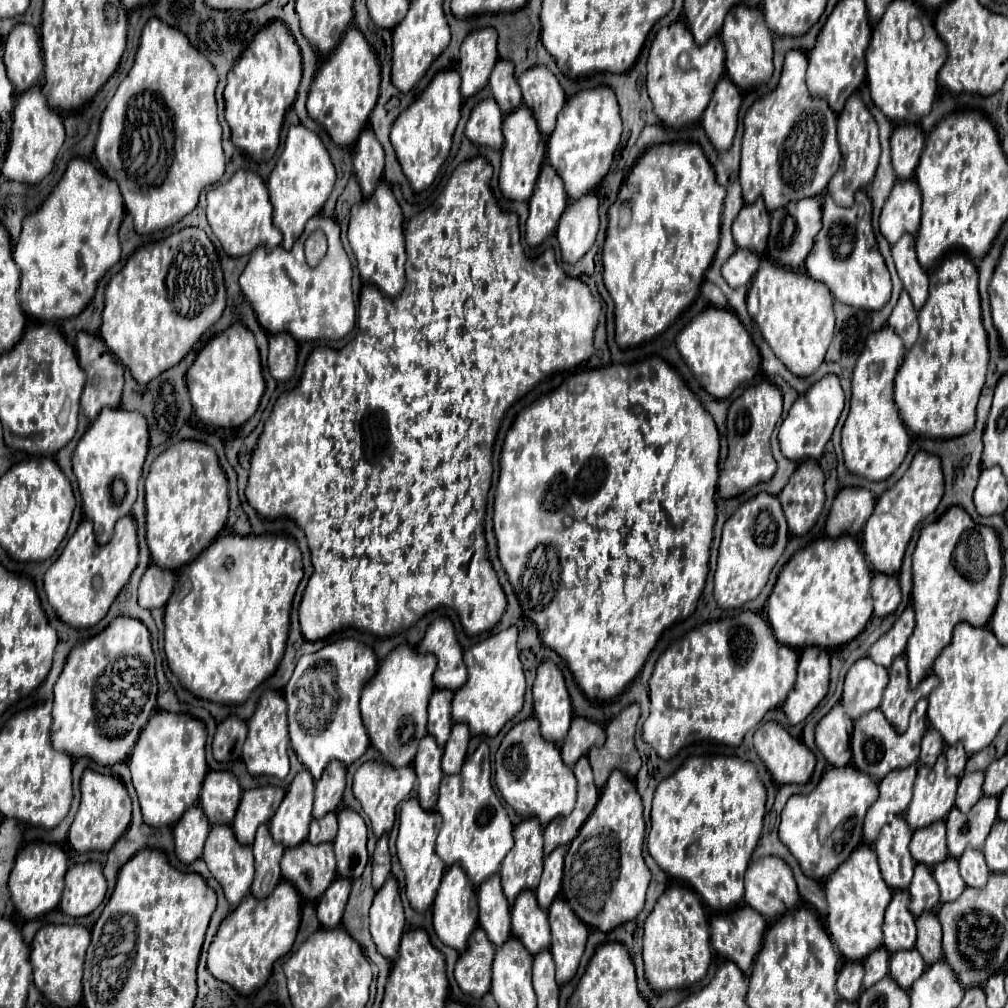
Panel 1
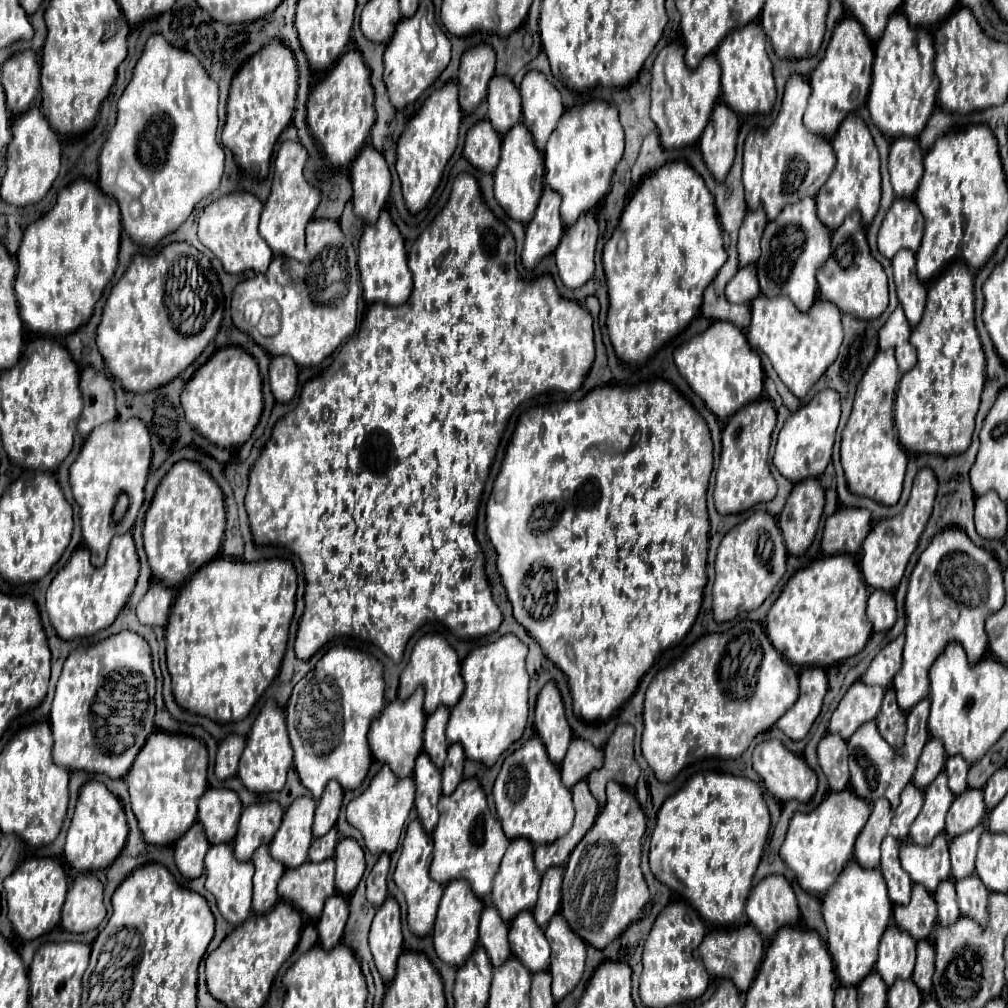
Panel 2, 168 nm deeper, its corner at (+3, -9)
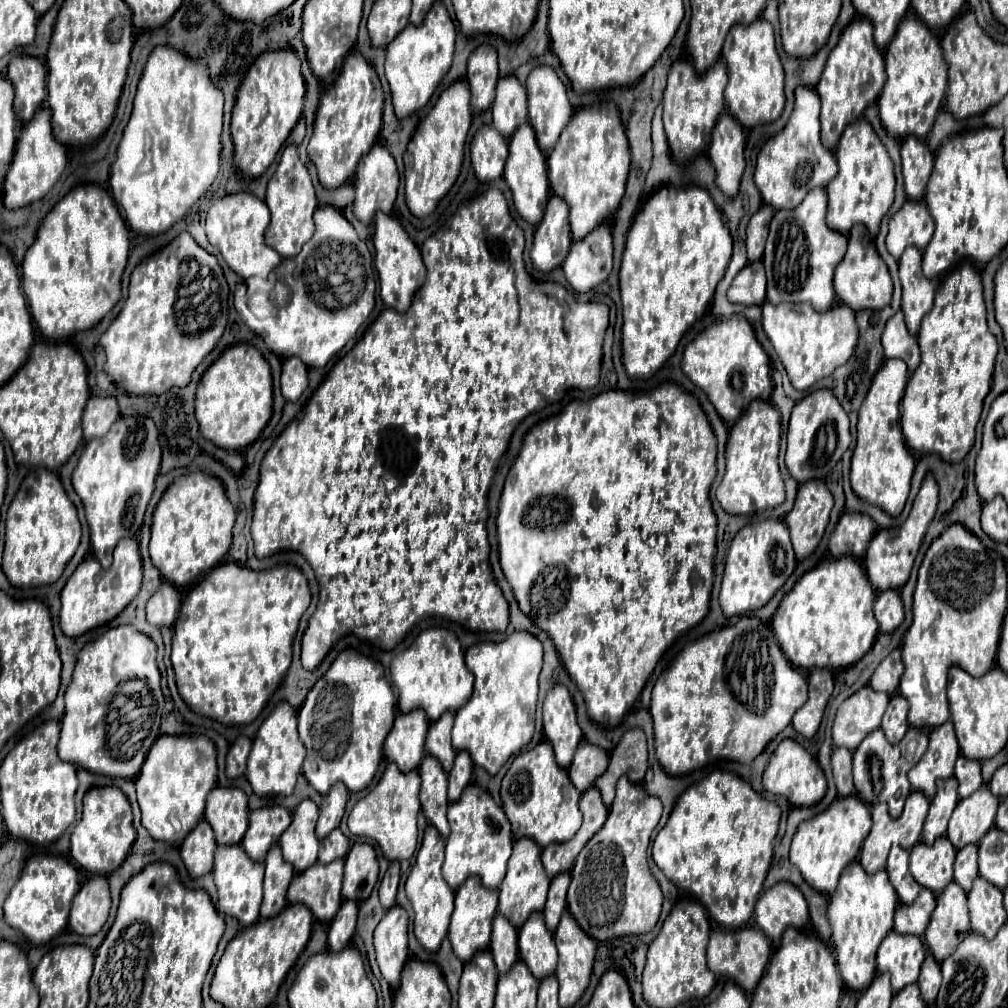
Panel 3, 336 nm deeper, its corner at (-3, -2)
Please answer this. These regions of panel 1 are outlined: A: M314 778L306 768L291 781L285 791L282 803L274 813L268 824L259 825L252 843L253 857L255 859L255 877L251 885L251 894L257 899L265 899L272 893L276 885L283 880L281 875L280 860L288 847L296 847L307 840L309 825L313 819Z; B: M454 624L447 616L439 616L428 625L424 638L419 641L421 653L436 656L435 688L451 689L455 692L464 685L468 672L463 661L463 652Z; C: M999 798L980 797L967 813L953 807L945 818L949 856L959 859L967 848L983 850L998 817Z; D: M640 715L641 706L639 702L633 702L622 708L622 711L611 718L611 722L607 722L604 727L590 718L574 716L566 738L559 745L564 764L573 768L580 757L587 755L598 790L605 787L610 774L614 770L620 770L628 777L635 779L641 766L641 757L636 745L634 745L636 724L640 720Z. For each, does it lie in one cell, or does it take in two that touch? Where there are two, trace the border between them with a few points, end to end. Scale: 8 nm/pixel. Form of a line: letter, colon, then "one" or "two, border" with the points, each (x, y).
A: two, border (268, 824), (270, 834), (287, 847)
B: one
C: one
D: two, border (604, 727), (604, 742), (600, 745), (595, 744), (587, 754)

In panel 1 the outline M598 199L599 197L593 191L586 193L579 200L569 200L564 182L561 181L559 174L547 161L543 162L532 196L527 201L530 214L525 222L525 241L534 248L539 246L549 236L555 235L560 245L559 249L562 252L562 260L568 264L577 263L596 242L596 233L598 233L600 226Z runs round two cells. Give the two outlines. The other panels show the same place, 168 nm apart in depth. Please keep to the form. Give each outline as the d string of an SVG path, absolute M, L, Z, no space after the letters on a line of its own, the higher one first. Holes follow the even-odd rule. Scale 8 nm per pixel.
M547 161L543 162L532 196L527 201L530 214L525 222L525 241L528 245L534 248L554 235L568 203L564 182Z
M595 192L586 193L579 200L569 200L555 229L562 260L577 263L596 242L600 226L599 197Z

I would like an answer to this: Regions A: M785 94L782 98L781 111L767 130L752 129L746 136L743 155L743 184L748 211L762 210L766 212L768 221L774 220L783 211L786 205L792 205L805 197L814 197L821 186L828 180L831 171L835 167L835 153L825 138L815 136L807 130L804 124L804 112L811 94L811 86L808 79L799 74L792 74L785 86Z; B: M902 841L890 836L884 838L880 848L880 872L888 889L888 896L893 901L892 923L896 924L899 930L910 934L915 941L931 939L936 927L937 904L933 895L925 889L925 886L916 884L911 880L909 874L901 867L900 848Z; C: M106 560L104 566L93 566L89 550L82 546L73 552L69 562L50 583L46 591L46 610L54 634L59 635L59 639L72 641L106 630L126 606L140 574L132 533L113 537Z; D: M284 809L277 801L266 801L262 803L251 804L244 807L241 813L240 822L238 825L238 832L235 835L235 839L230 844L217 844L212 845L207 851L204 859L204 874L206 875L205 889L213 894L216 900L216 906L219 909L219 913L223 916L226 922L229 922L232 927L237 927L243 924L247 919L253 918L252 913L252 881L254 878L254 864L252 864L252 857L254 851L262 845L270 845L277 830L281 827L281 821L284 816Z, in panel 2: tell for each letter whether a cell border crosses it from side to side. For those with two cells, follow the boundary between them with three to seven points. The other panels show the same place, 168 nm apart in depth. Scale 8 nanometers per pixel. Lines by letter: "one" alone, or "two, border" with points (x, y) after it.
A: one
B: two, border (914, 883), (911, 888), (909, 901), (906, 904), (894, 905)
C: one
D: two, border (232, 843), (233, 854), (238, 859), (250, 860)

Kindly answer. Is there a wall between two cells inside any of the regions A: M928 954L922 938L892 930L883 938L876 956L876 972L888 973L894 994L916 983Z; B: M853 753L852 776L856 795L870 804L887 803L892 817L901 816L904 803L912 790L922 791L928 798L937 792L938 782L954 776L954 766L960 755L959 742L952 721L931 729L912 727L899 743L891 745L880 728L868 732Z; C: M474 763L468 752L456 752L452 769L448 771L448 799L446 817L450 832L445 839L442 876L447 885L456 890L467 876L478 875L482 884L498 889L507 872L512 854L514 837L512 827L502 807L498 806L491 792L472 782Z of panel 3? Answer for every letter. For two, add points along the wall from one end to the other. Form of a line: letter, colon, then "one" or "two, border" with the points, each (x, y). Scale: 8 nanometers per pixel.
A: one
B: two, border (929, 729), (927, 732), (926, 749), (920, 759), (907, 772), (908, 781), (912, 789)
C: two, border (471, 782), (462, 789), (457, 799), (450, 802)

